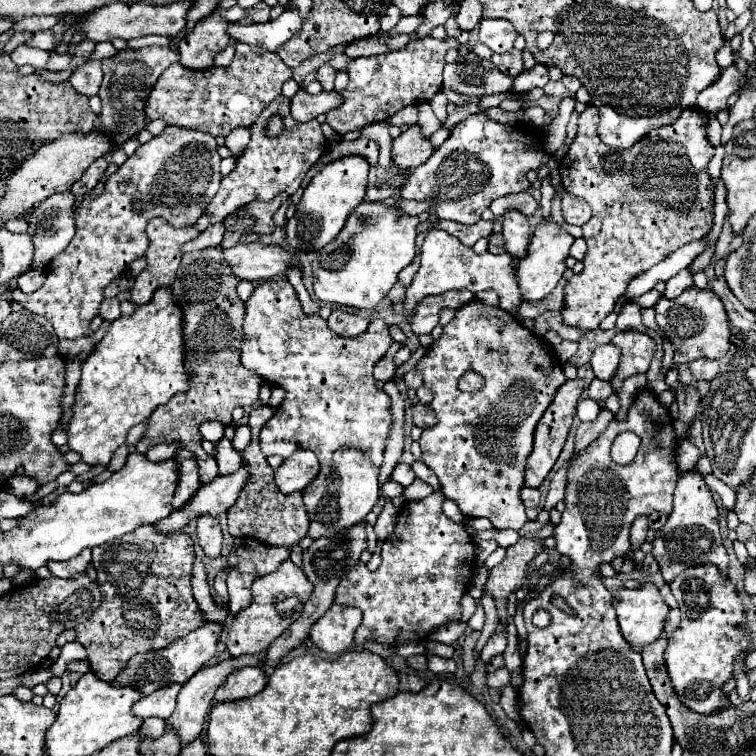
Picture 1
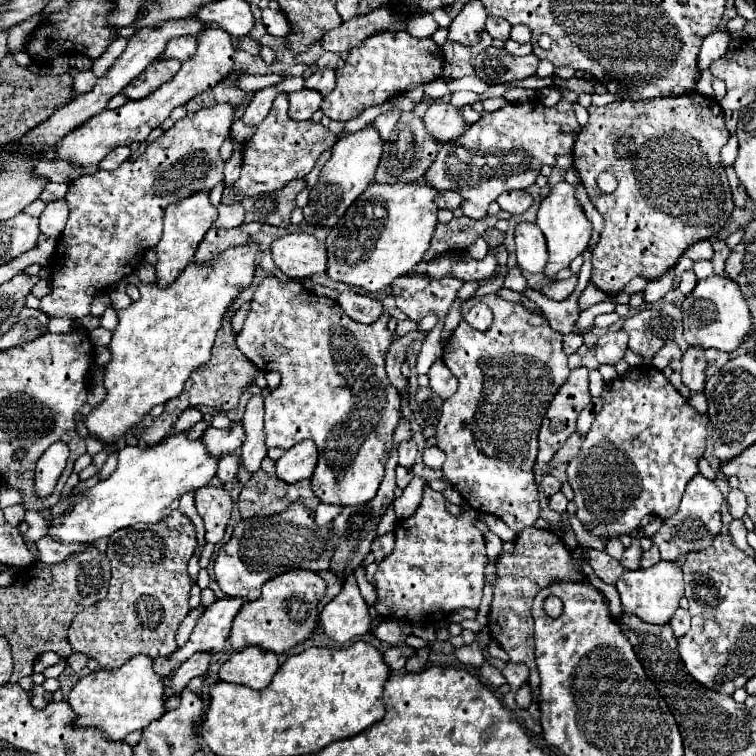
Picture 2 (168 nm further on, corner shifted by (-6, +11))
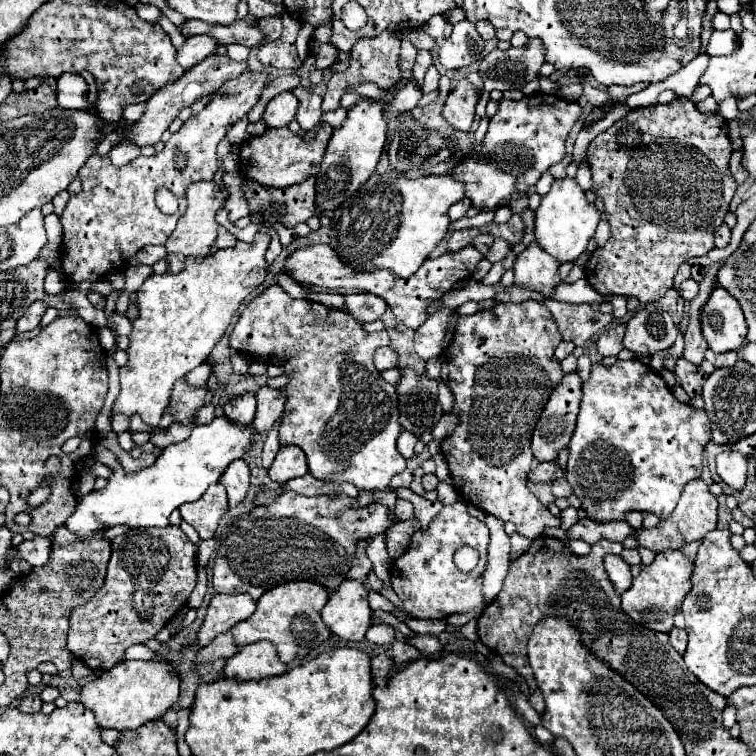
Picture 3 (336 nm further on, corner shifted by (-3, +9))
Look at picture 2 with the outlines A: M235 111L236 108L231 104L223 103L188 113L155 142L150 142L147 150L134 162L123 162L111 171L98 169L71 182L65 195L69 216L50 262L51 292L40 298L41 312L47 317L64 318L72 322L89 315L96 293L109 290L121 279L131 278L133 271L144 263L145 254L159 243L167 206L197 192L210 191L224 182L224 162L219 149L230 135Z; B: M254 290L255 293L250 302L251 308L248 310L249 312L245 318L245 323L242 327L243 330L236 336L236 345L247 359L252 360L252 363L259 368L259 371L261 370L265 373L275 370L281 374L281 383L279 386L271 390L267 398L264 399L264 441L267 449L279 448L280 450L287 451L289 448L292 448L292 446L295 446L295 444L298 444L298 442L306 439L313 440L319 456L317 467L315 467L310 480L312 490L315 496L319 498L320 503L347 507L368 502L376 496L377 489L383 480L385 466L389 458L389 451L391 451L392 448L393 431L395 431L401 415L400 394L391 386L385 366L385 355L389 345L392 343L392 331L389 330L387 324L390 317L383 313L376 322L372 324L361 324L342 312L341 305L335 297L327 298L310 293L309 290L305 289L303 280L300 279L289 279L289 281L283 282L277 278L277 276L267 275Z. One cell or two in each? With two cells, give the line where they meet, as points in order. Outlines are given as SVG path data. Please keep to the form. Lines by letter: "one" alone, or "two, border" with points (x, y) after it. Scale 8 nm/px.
A: one
B: one

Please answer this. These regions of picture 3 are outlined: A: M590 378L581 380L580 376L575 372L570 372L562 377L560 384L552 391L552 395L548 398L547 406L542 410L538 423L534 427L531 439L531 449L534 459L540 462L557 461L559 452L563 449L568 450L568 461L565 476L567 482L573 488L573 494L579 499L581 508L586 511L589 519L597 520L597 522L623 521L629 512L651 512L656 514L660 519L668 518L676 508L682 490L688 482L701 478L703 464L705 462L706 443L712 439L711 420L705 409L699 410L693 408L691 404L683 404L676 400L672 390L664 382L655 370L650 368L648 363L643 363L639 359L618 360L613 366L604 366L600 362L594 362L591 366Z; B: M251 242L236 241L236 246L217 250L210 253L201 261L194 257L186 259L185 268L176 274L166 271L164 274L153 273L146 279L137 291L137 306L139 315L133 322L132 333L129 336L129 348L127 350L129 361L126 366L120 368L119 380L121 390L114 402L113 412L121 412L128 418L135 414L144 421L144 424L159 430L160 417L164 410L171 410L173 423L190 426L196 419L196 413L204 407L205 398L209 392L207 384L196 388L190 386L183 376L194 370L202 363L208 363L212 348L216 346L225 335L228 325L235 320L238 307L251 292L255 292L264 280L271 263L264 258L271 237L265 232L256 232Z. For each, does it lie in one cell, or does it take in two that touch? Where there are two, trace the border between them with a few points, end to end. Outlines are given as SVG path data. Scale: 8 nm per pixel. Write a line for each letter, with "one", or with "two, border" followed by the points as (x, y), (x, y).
A: two, border (583, 382), (581, 384), (581, 398), (575, 425), (566, 446), (567, 448)
B: two, border (182, 377), (171, 387), (167, 408)

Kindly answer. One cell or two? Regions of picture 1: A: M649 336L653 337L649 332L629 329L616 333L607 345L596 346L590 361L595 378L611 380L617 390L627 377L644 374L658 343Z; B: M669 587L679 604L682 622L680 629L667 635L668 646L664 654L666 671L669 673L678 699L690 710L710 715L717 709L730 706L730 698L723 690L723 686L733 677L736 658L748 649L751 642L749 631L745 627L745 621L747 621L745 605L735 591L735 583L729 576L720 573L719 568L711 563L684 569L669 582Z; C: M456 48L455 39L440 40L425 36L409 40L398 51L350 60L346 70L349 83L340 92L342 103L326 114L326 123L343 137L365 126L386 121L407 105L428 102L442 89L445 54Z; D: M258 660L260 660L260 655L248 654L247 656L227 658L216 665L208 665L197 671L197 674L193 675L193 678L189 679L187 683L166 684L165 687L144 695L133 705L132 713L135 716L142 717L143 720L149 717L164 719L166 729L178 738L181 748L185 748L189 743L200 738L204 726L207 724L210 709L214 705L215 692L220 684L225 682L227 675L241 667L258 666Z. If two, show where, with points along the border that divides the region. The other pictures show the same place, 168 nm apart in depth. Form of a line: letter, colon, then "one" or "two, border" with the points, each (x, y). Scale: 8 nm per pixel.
A: two, border (610, 342), (620, 351), (617, 368), (611, 379)
B: one
C: one
D: two, border (183, 684), (177, 694), (175, 708), (165, 720)

